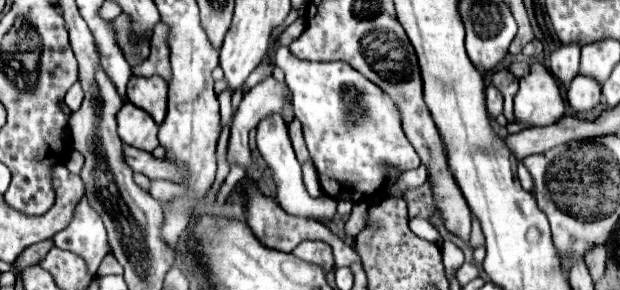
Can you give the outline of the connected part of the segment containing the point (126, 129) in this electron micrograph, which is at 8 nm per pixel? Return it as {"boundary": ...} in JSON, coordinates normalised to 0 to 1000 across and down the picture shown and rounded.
{"boundary":[[[200,352],[190,400],[190,462],[200,497],[219,503],[226,517],[245,524],[255,503],[255,428],[239,400],[239,386]]]}

